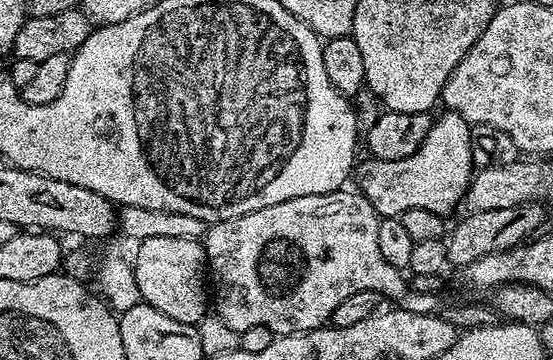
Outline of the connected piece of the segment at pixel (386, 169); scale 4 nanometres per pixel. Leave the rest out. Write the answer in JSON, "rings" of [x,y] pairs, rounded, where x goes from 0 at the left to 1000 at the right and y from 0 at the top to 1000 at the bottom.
{"rings":[[[812,303],[801,306],[801,319],[794,325],[792,333],[787,336],[785,344],[779,347],[778,356],[770,364],[770,378],[761,378],[756,417],[747,419],[743,431],[738,436],[723,436],[723,447],[687,447],[685,442],[673,442],[667,436],[656,439],[658,447],[655,453],[649,450],[644,464],[644,497],[647,486],[647,511],[644,511],[646,528],[662,550],[664,558],[675,569],[676,583],[684,589],[685,600],[691,603],[722,603],[734,583],[741,581],[770,581],[779,592],[788,592],[801,603],[812,603],[814,594],[819,592],[826,575],[832,575],[832,567],[841,556],[843,531],[850,519],[850,506],[857,497],[857,481],[861,472],[861,456],[857,456],[857,442],[861,444],[861,411],[857,403],[857,386],[850,375],[852,344],[843,333],[837,319],[832,314],[825,314],[823,308],[816,308]]]}

